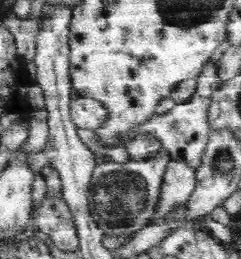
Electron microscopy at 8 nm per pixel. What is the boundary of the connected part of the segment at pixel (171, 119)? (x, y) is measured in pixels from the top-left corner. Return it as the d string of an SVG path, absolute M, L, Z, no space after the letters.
M208 60L206 65L204 65L202 73L198 75L196 91L187 102L176 104L170 111L162 115L155 113L148 121L132 127L130 131L122 131L116 137L118 145L125 147L136 135L150 134L153 138L160 140L163 149L169 153L170 159L183 159L186 163L197 168L200 165L200 161L204 155L204 149L206 149L209 140L210 126L208 126L206 113L208 113L210 97L212 97L212 93L220 89L221 84L220 79L217 77L217 67L213 65L212 60Z

